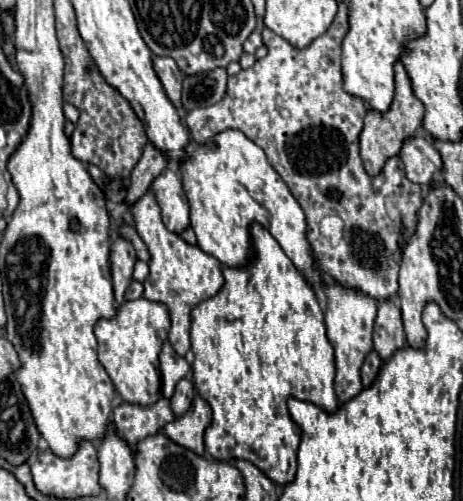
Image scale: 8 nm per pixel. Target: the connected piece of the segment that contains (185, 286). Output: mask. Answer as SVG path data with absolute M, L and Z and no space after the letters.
M152 189L140 201L136 201L130 207L130 211L134 215L138 235L144 239L144 243L148 245L148 249L152 253L150 275L144 281L144 297L168 307L170 321L172 321L168 341L170 341L170 345L174 347L174 351L178 355L186 355L190 351L192 309L198 303L214 297L224 285L220 261L216 261L216 257L204 253L200 247L188 245L182 237L178 237L174 233L168 233L168 229L162 223L160 207L156 203L156 197L154 197Z

